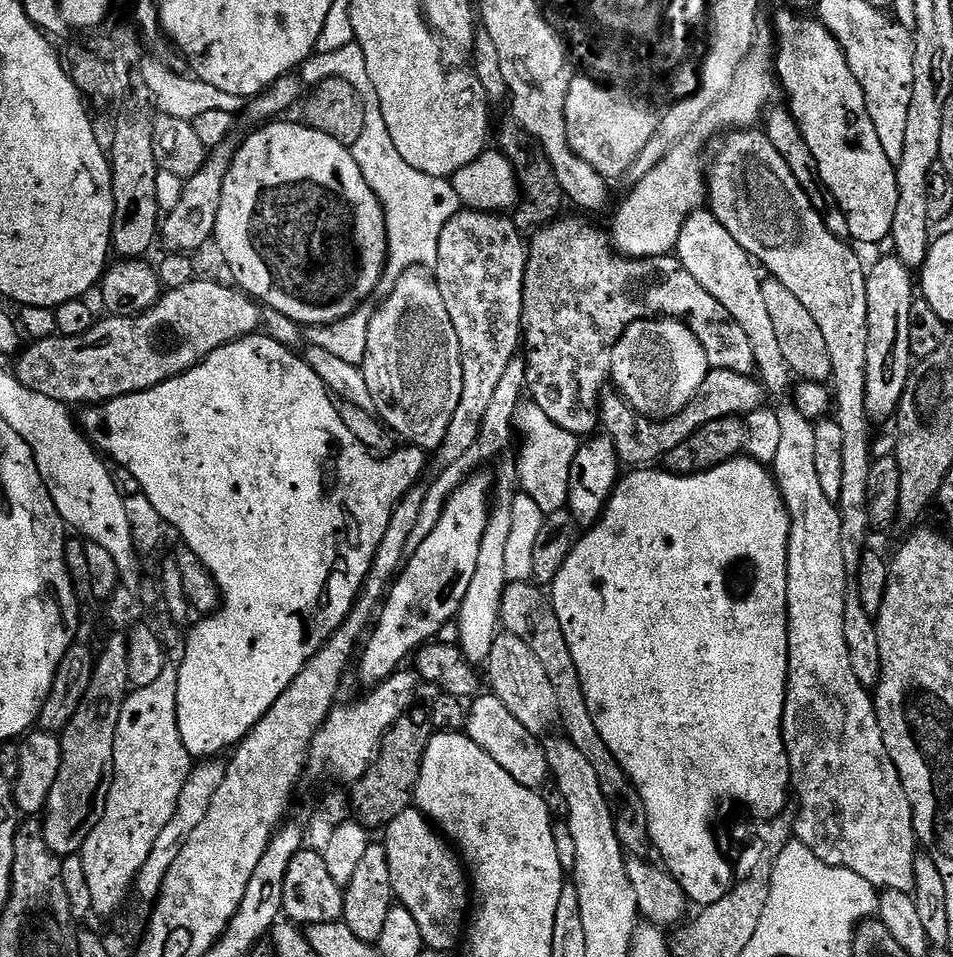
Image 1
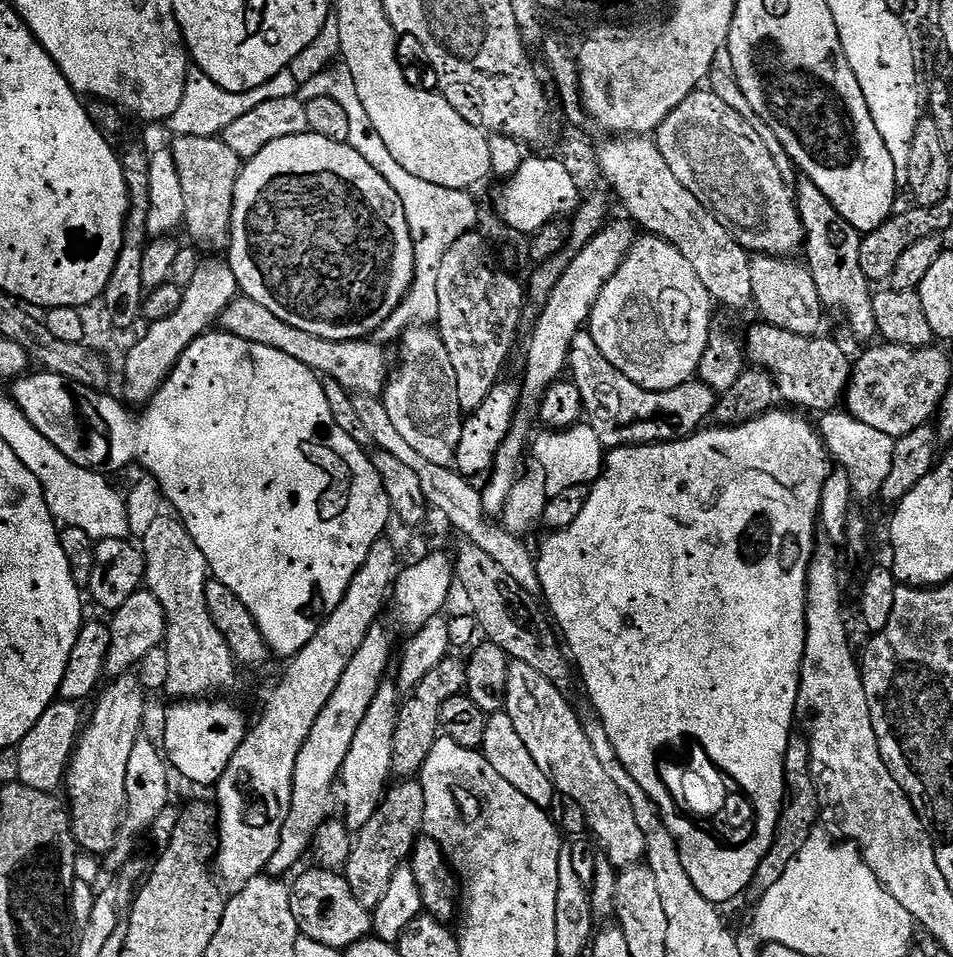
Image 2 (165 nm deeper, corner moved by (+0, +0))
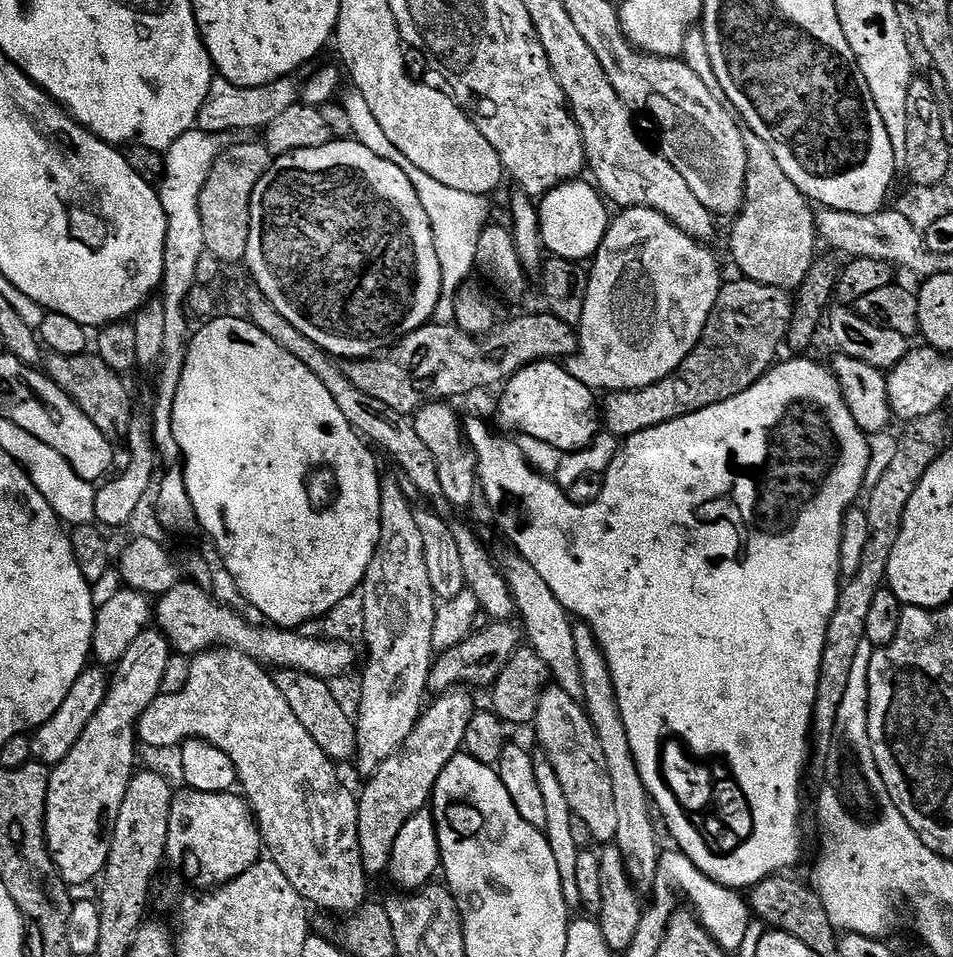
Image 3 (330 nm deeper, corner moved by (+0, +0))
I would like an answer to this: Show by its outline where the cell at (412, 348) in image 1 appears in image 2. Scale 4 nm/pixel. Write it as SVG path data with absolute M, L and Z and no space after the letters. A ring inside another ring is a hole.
M435 327L410 328L404 333L402 343L398 371L389 379L382 397L386 410L398 434L402 434L422 458L443 468L452 468L466 419L458 402L458 374L454 374L450 354Z

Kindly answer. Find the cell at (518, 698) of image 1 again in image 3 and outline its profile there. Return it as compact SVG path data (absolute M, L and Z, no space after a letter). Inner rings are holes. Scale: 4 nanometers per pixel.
M549 686L538 702L534 729L539 751L547 756L558 774L558 783L570 802L573 817L583 820L592 831L593 841L615 841L618 830L618 813L614 811L614 786L610 786L610 774L606 770L606 758L602 758L602 746L598 746L598 734L590 722L581 701L570 698L562 689Z

